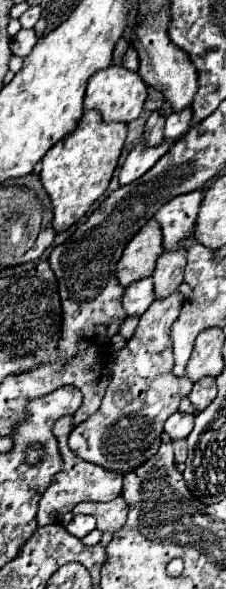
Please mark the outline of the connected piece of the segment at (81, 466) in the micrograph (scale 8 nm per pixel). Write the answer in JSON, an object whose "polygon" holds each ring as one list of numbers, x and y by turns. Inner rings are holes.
{"polygon":[[65,416,65,418,57,420,53,432,55,432,55,438,59,440,59,452,63,456,63,466,53,476,49,488,43,492,43,496,39,500,39,512,37,512,37,524,39,526,61,524,63,516,67,512,71,512,79,502,109,502,109,500,117,498,121,494,121,488,123,488,123,476,121,474,109,472,109,470,105,470,97,464,85,462,69,450,67,438,69,438,69,432,71,432,71,416]]}

